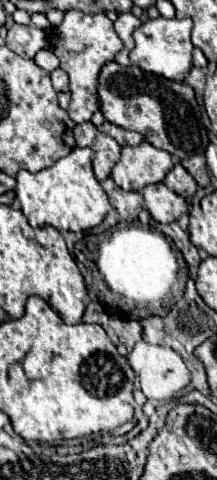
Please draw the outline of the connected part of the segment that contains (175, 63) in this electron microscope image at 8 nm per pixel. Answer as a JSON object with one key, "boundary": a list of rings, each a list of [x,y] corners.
{"boundary":[[[157,17],[141,23],[133,31],[135,47],[129,53],[131,63],[147,73],[161,75],[171,81],[185,81],[185,77],[191,71],[191,51],[193,51],[191,27],[193,27],[193,21],[189,17],[184,19]]]}

